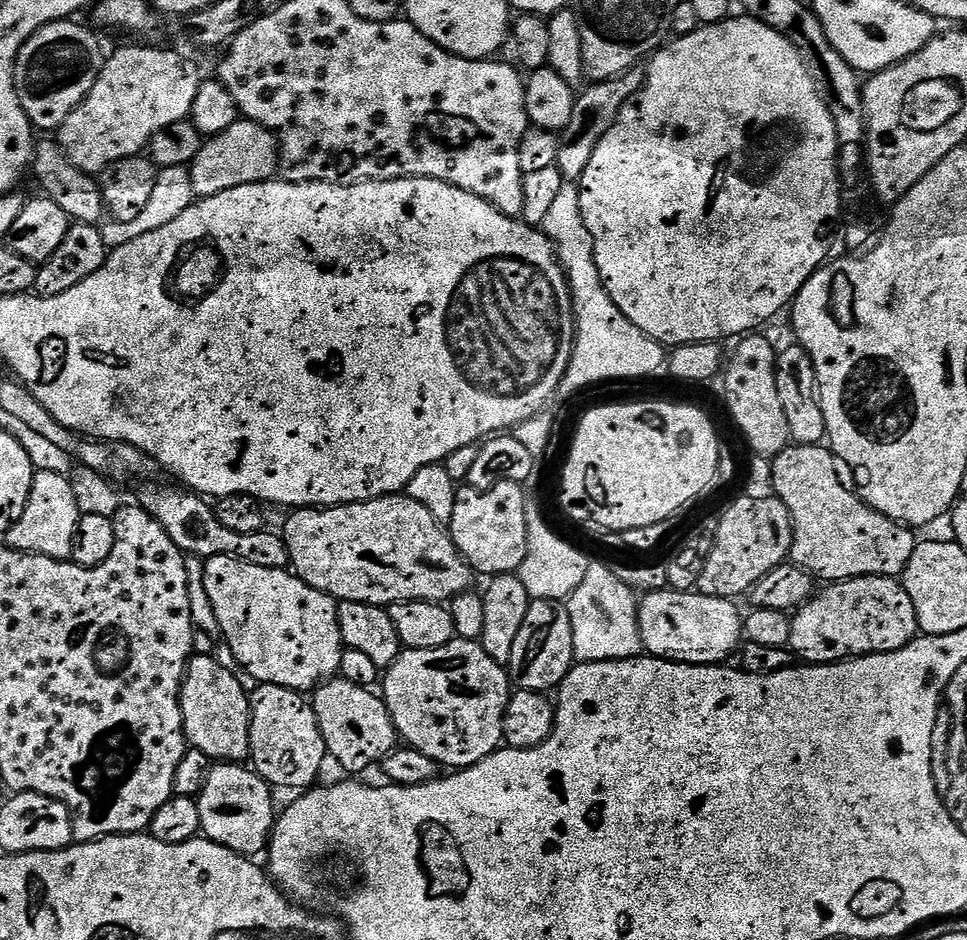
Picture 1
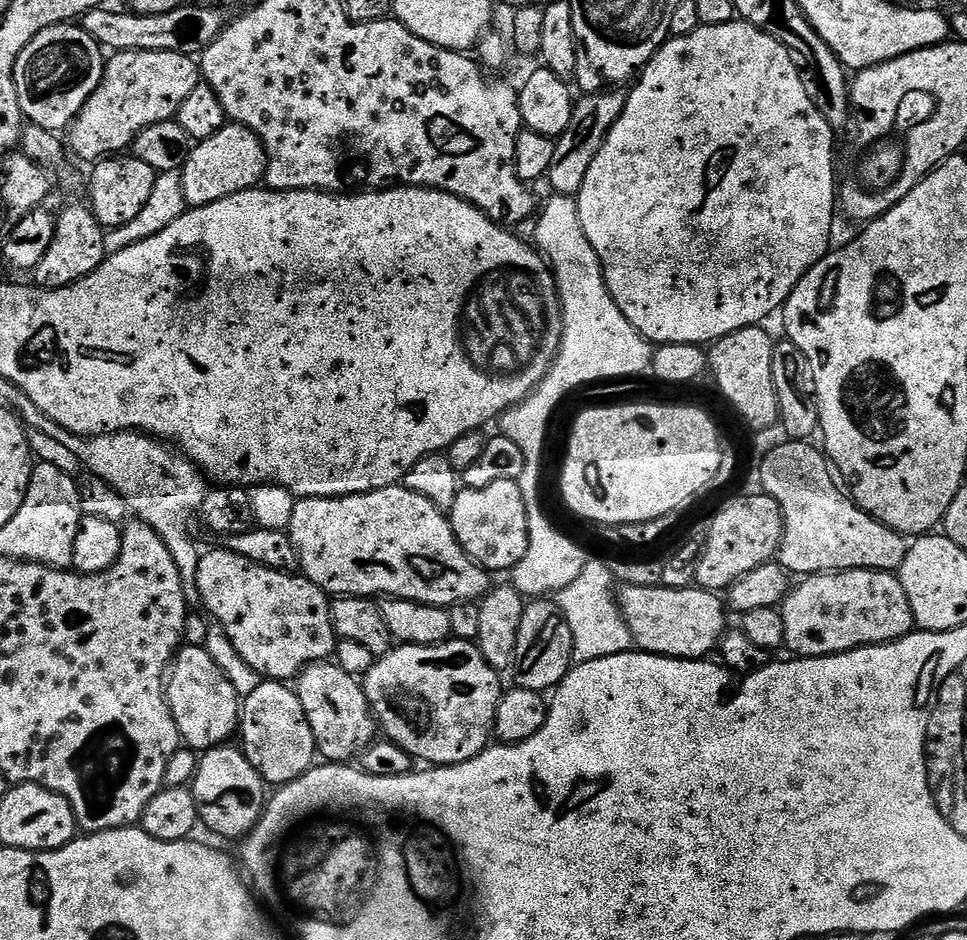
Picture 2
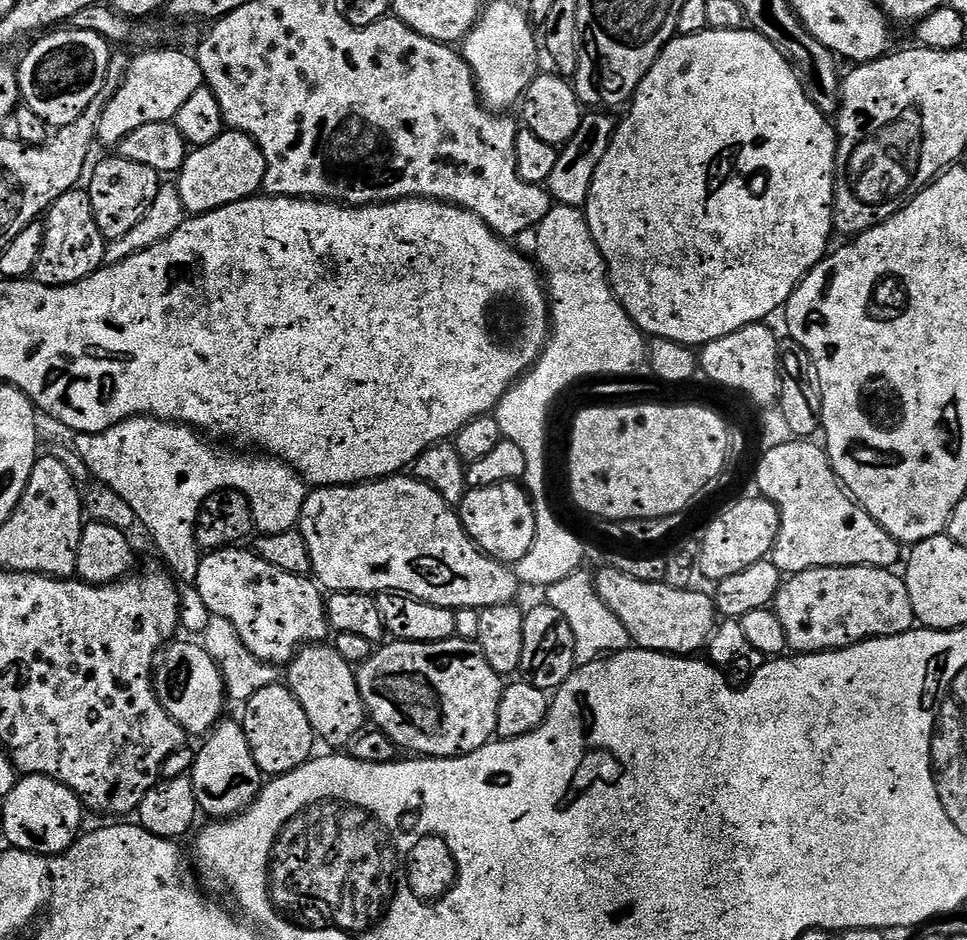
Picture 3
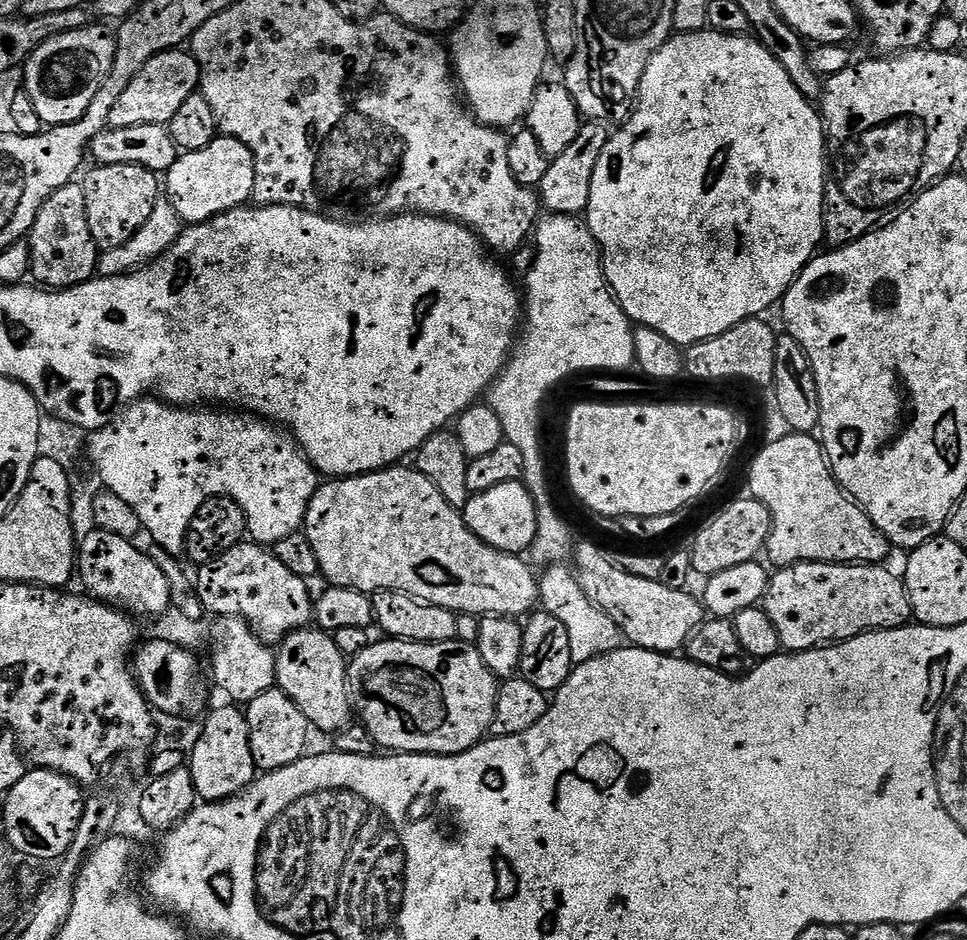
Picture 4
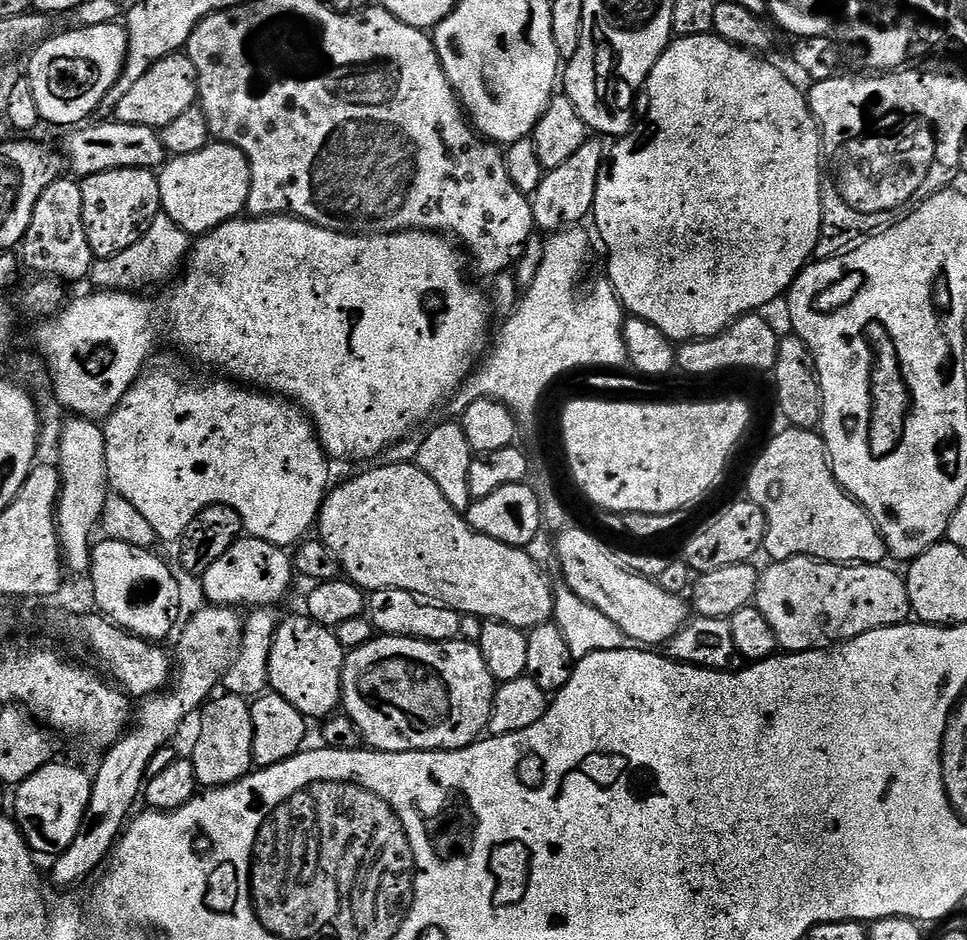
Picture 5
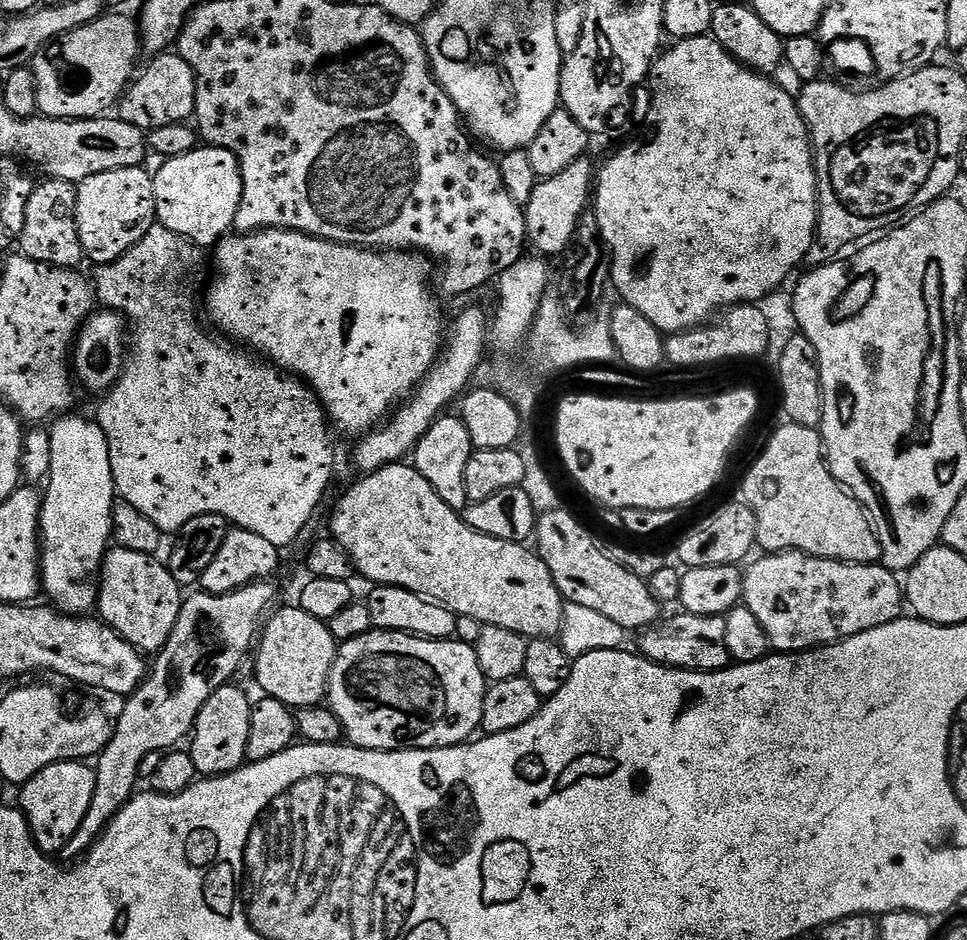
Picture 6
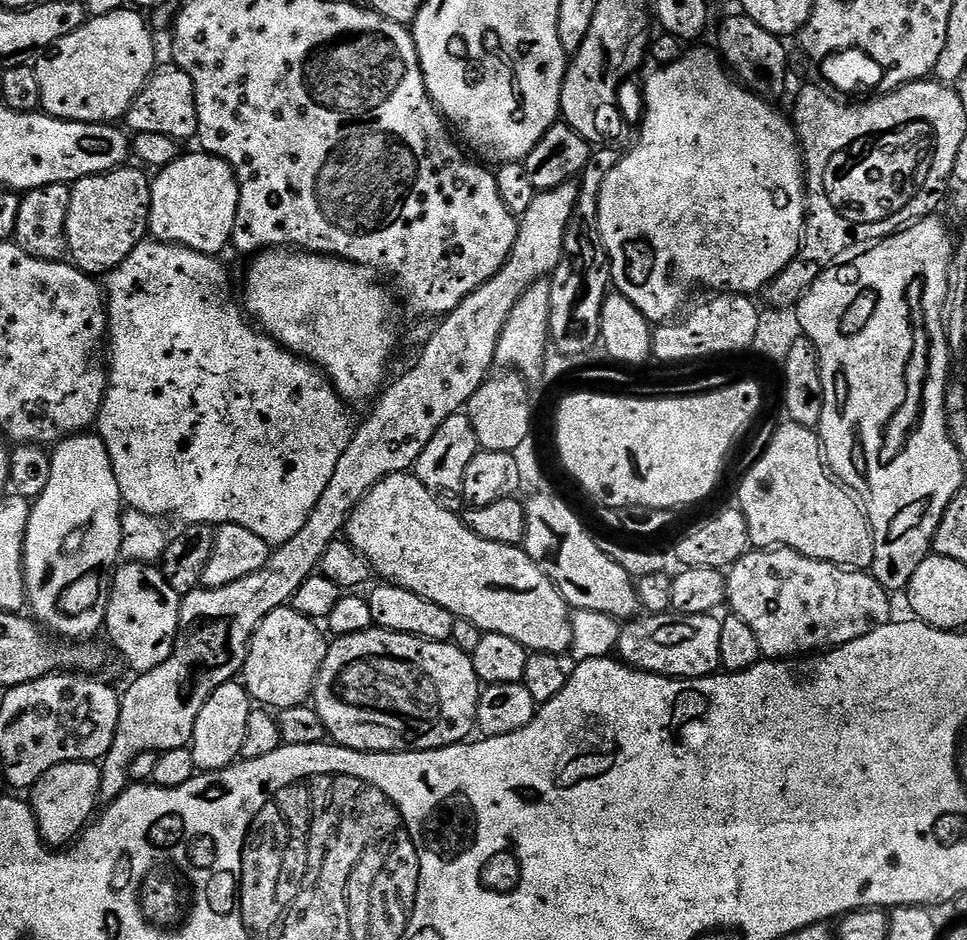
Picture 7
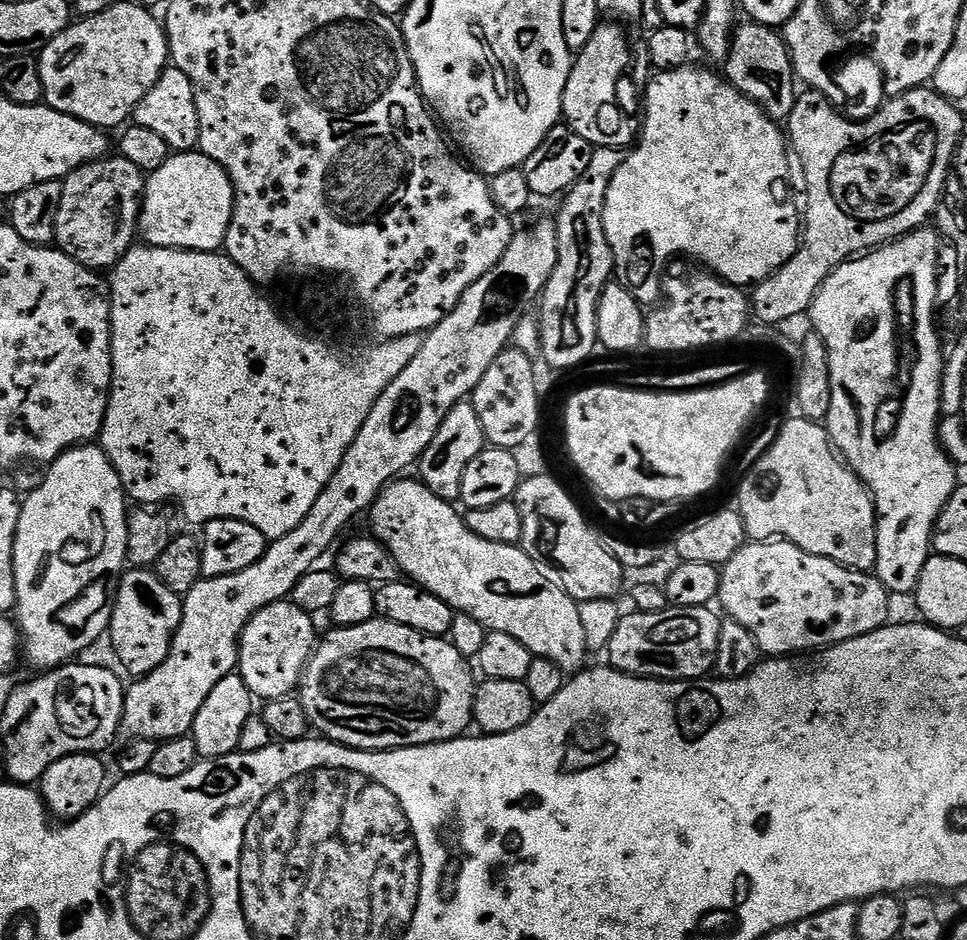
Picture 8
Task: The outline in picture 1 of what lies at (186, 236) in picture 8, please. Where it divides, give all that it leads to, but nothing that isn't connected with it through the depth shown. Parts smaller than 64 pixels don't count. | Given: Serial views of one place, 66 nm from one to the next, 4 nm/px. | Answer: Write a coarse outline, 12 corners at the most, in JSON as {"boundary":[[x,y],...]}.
{"boundary":[[252,120],[205,139],[191,162],[203,198],[277,175],[276,134]]}

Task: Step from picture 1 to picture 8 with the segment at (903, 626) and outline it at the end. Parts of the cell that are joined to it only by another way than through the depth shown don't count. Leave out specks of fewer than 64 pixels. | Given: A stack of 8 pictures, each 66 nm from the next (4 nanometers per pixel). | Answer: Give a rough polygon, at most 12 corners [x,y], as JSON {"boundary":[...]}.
{"boundary":[[745,543],[718,604],[765,657],[888,624],[876,575]]}

